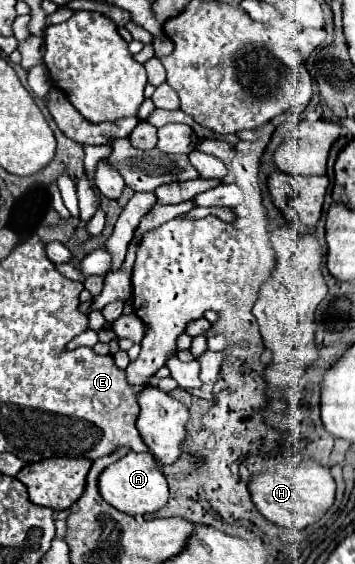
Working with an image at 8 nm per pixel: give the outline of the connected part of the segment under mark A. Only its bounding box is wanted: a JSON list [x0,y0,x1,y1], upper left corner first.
[98,452,168,516]

